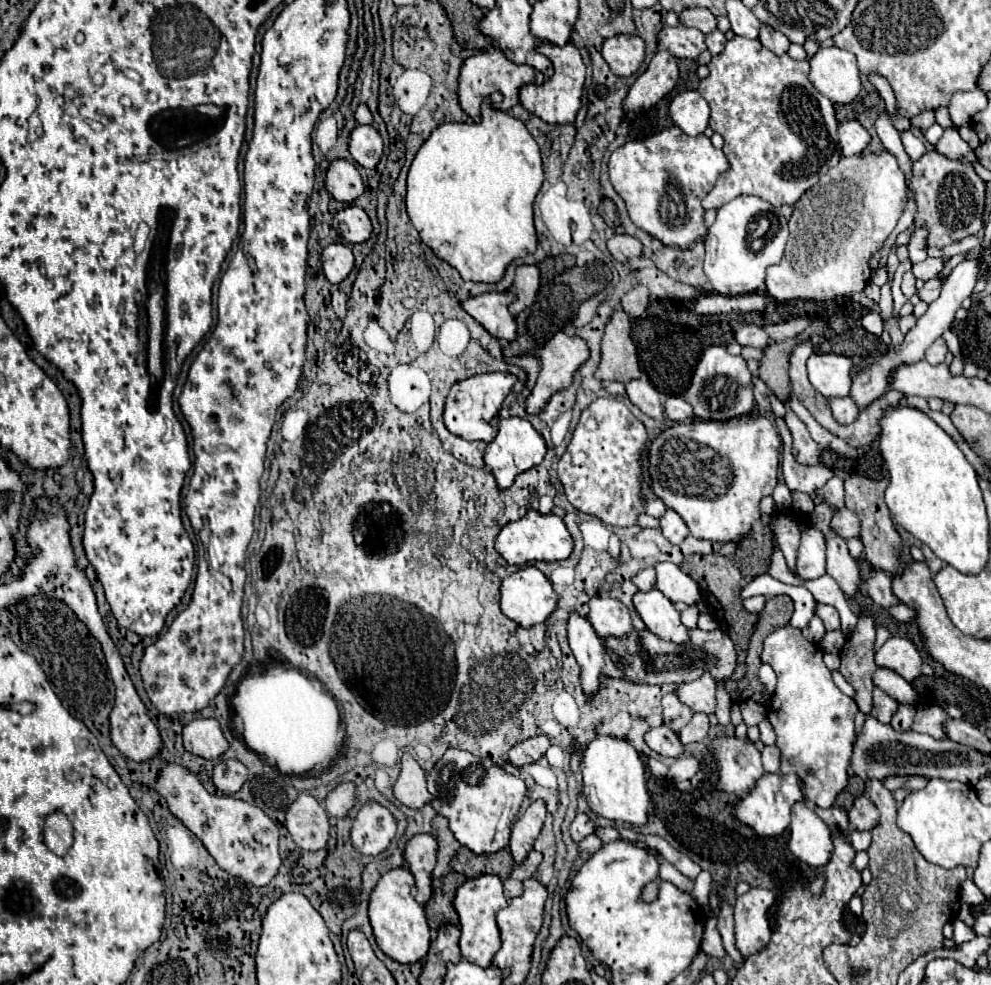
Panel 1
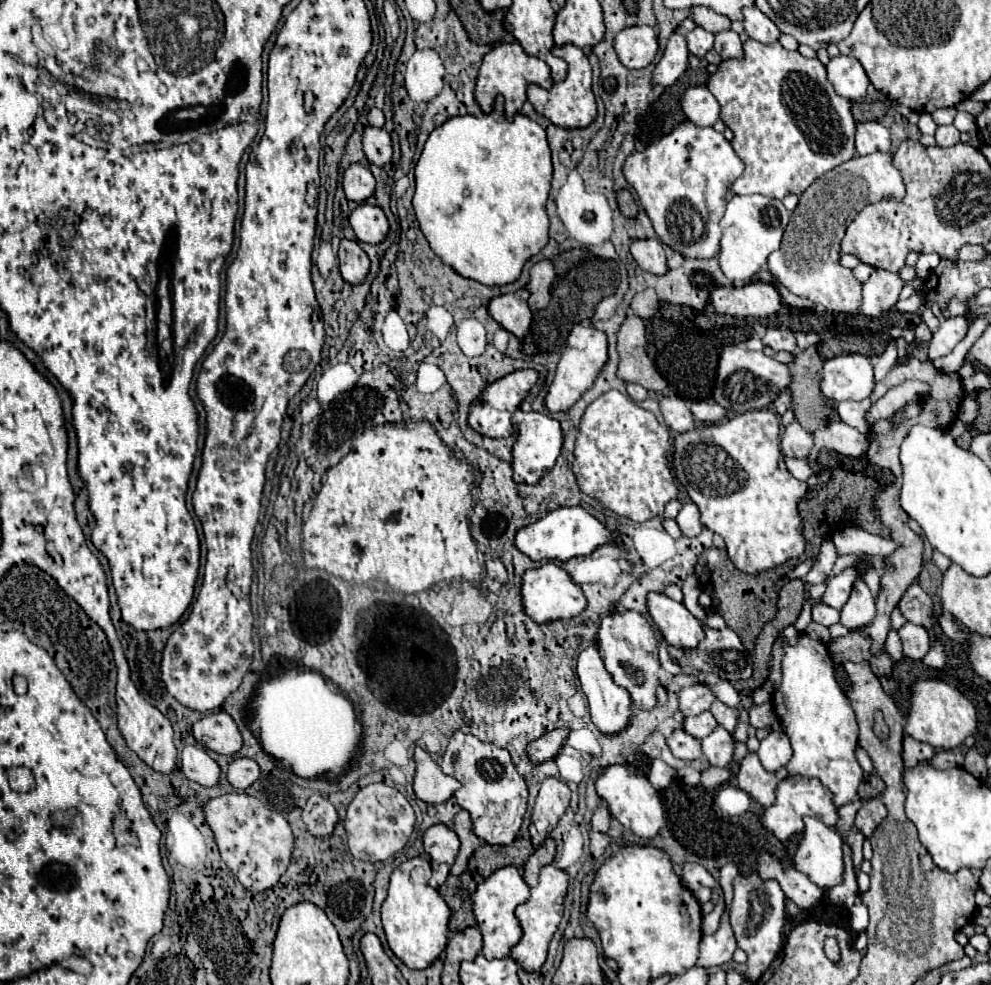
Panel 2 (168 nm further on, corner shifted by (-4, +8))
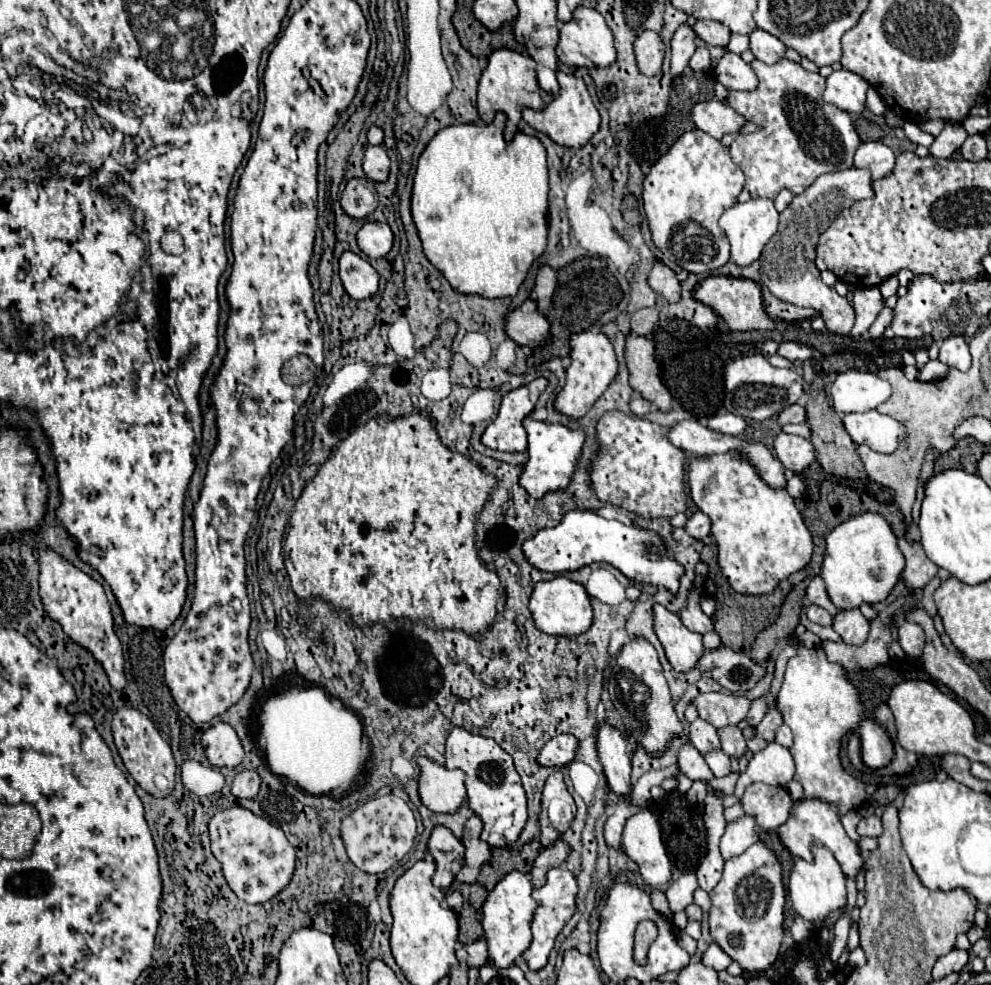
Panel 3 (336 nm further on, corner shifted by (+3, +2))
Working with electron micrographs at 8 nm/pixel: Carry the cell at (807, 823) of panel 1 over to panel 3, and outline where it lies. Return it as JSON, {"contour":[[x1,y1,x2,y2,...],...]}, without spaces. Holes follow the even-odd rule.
{"contour":[[814,847,814,863,798,859,790,873,788,897,792,901,792,911,810,923,820,923,828,917,828,913,846,909,846,879,842,871,838,871,834,855,830,855,824,847]]}

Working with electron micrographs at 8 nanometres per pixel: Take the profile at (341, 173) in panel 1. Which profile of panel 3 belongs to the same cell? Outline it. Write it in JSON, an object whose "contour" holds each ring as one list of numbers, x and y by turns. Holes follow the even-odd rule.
{"contour":[[352,179,342,193,342,209,352,219,364,219,378,207,378,195,368,179]]}

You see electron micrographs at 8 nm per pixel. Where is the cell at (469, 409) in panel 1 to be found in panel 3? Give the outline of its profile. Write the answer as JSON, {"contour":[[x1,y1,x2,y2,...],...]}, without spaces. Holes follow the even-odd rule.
{"contour":[[538,377,532,383,504,395,498,417,484,431,482,443,498,451,510,451,510,453,526,451,528,441,526,441,526,429,522,421,532,413,538,397,546,387,548,381,544,377]]}

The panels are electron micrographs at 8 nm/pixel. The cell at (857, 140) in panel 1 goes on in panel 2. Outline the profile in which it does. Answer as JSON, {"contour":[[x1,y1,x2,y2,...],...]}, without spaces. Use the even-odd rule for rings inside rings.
{"contour":[[865,121,857,123,855,131,855,149,859,155,869,155,875,151,889,151,891,139,889,129,877,121]]}

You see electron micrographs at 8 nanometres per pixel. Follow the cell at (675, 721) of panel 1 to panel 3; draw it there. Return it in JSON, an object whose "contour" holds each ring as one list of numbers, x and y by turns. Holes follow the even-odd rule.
{"contour":[[702,693,692,701,698,707,698,713,704,721,712,723,716,729,724,729,728,725,738,725,746,719,750,709,748,697,736,697,726,693]]}

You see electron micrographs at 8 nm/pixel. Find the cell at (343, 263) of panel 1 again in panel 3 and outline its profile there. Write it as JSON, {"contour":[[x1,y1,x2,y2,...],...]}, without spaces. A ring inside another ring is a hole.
{"contour":[[346,251,340,257,340,279,346,293,354,299,370,299,378,293,380,275,366,259,352,251]]}

